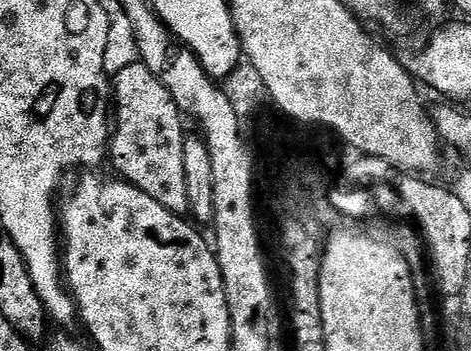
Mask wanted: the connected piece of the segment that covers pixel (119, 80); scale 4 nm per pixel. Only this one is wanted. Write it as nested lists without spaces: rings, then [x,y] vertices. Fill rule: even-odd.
[[[133,60],[128,66],[123,66],[113,74],[113,129],[109,134],[109,166],[116,170],[122,181],[130,182],[141,192],[145,192],[157,200],[167,210],[182,215],[188,209],[187,189],[185,188],[185,144],[183,139],[184,115],[179,113],[179,106],[169,96],[165,84],[157,80],[153,72],[149,72],[146,64],[140,60]]]

